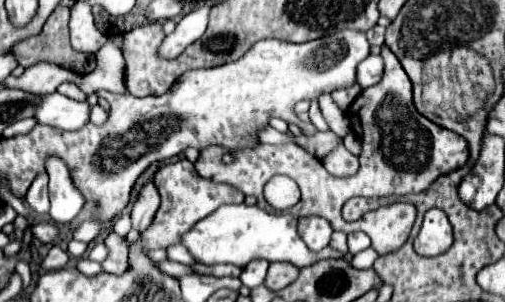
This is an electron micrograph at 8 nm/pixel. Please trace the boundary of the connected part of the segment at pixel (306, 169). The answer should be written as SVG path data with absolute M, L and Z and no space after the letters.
M388 46L382 48L382 58L384 58L382 80L376 86L362 90L358 100L354 100L354 104L348 108L352 132L362 142L360 170L354 176L348 176L348 178L332 176L314 154L310 154L308 150L304 150L302 146L294 142L284 142L276 146L258 144L254 148L234 150L232 152L234 160L230 164L220 162L220 156L228 152L224 146L208 146L200 152L200 158L194 162L196 172L202 178L208 178L214 182L226 182L236 186L244 194L256 196L258 206L270 212L274 212L274 208L264 198L264 192L262 192L264 184L276 174L288 176L298 184L302 192L302 200L286 212L298 218L312 216L312 214L324 216L334 230L342 230L346 234L354 230L364 230L372 240L372 248L380 256L398 250L407 241L414 224L414 218L416 218L414 206L398 202L380 207L376 212L368 212L354 222L346 222L342 218L344 202L356 196L386 198L386 196L420 194L442 174L454 172L456 168L464 166L470 152L468 152L468 142L460 134L440 128L428 118L424 118L422 114L418 114L418 110L412 104L412 84L404 68L400 66L398 58L392 54Z

